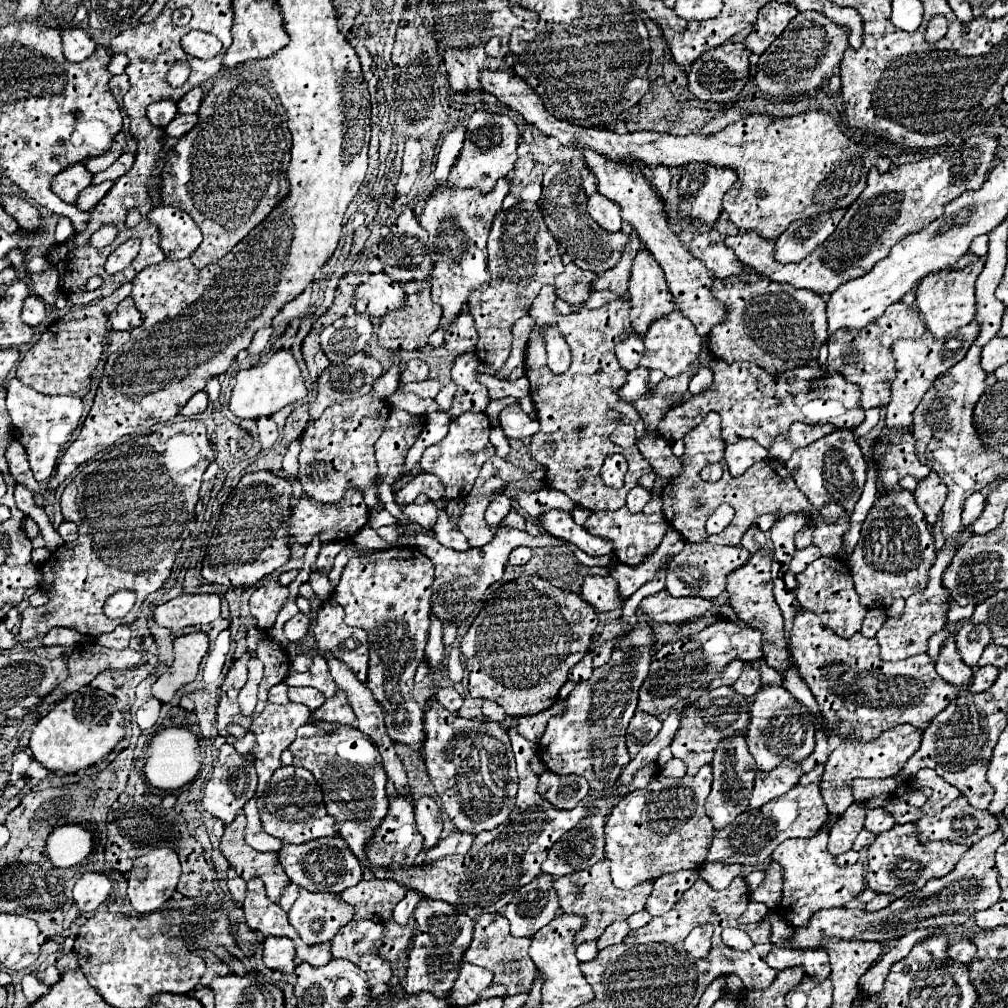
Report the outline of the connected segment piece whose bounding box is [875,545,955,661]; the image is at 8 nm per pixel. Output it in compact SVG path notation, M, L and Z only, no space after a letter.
M943 545L941 551L937 553L937 561L929 569L929 583L927 583L925 591L911 595L907 599L903 615L899 619L887 619L883 623L883 627L877 631L875 637L881 647L881 659L897 661L897 659L907 659L911 655L923 653L923 651L927 651L927 639L943 629L943 625L947 623L947 609L949 609L951 597L949 597L947 589L941 585L941 575L947 569L947 565L951 563L953 555L955 555L955 547Z

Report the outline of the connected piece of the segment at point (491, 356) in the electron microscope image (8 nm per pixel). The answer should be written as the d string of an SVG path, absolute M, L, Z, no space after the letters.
M519 201L511 209L499 211L489 233L487 249L487 267L491 273L489 289L483 293L471 293L467 305L479 331L477 357L497 371L507 363L513 341L513 323L527 315L539 289L543 285L553 283L555 277L561 275L563 263L557 249L557 241L549 233L539 207L529 201Z

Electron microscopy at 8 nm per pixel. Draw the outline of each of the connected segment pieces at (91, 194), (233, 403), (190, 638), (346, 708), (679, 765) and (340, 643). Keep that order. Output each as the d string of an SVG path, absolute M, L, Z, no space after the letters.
M105 181L101 185L89 185L81 195L79 195L79 201L75 203L81 211L91 211L103 197L105 193L113 187L114 181Z
M279 349L269 361L253 365L249 369L243 369L237 373L235 377L235 387L231 391L231 399L229 399L229 409L233 415L241 417L241 419L259 419L265 415L273 415L279 409L283 409L289 403L297 403L301 399L305 399L307 395L307 387L305 381L301 377L301 369L299 363L295 361L291 351Z
M187 633L175 639L175 661L153 685L153 697L161 703L173 699L173 695L187 683L191 683L197 675L199 663L209 649L207 633Z
M343 691L335 693L335 699L325 701L317 711L311 713L311 719L315 721L329 721L329 723L353 723L356 716L353 715L353 709Z
M675 757L669 759L669 761L661 767L661 775L665 775L665 777L683 777L685 771L687 771L685 763L679 761L679 759L675 759Z
M331 597L323 603L317 627L317 645L323 651L331 651L339 661L347 663L361 683L367 683L367 663L369 663L369 643L365 629L349 627L343 623L343 607Z

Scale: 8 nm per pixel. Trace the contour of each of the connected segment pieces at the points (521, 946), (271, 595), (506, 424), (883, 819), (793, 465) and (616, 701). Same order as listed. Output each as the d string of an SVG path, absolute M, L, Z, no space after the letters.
M485 913L485 915L479 915L479 919L475 923L473 941L467 947L465 955L461 955L461 961L481 965L481 967L493 971L493 975L495 975L493 983L505 985L507 995L529 993L533 981L539 977L539 969L533 965L533 961L527 955L529 947L531 947L531 937L513 937L509 933L509 921L505 921L505 915Z
M275 579L257 587L249 599L249 609L257 621L257 627L261 623L263 627L271 629L277 619L277 613L287 603L287 597L289 597L289 587L281 585Z
M517 401L513 405L509 405L509 407L503 407L503 411L499 415L499 425L505 431L505 435L513 437L513 439L525 439L525 437L531 437L533 433L539 431L539 421L529 419L521 411Z
M877 807L877 809L869 811L867 817L865 817L865 829L873 831L875 835L879 835L883 831L889 831L893 825L895 825L893 815L883 807Z
M835 429L825 435L825 439L801 447L801 451L795 451L791 459L785 461L785 467L795 479L799 491L815 505L815 509L819 509L827 523L833 523L839 515L851 515L861 497L867 473L867 463L851 429Z
M637 621L631 631L617 637L617 643L619 647L613 649L609 663L595 669L591 679L577 683L565 699L565 711L549 719L539 741L539 757L549 771L581 775L597 791L609 787L631 759L625 745L625 731L637 707L637 691L649 673L655 633L647 621Z

